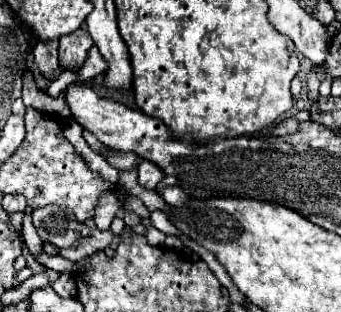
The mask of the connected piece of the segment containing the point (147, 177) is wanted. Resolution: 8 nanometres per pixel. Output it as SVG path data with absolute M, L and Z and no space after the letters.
M143 160L143 162L139 164L139 178L137 178L137 182L139 182L143 188L155 190L155 186L159 184L161 178L163 178L163 172L161 172L155 164L151 164L151 162L147 162L147 160Z

